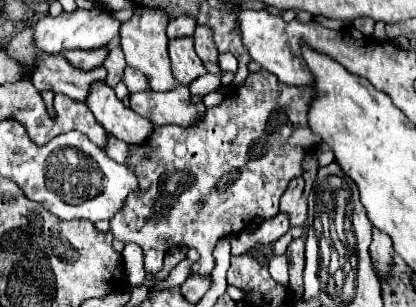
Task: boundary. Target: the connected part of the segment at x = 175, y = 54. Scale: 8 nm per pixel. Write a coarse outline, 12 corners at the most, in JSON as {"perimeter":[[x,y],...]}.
{"perimeter":[[192,37],[170,39],[172,75],[190,85],[206,75]]}

